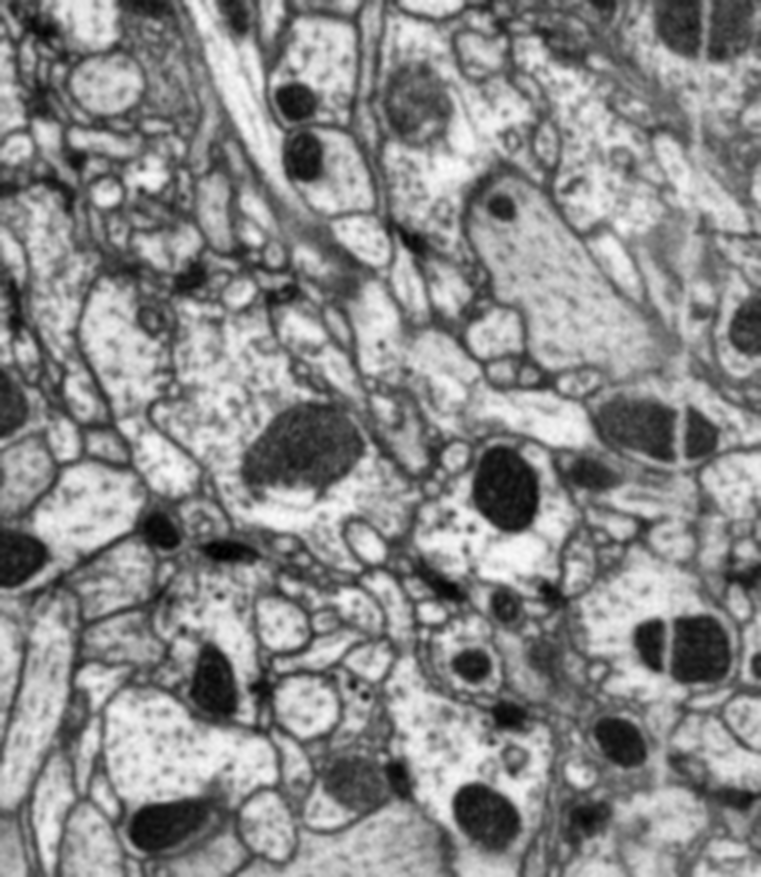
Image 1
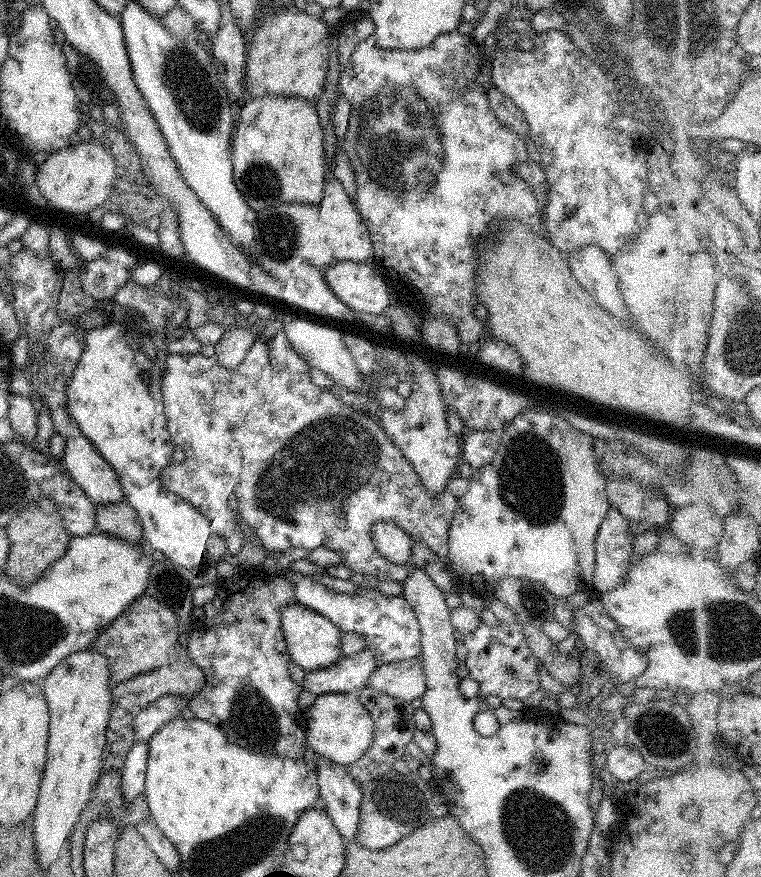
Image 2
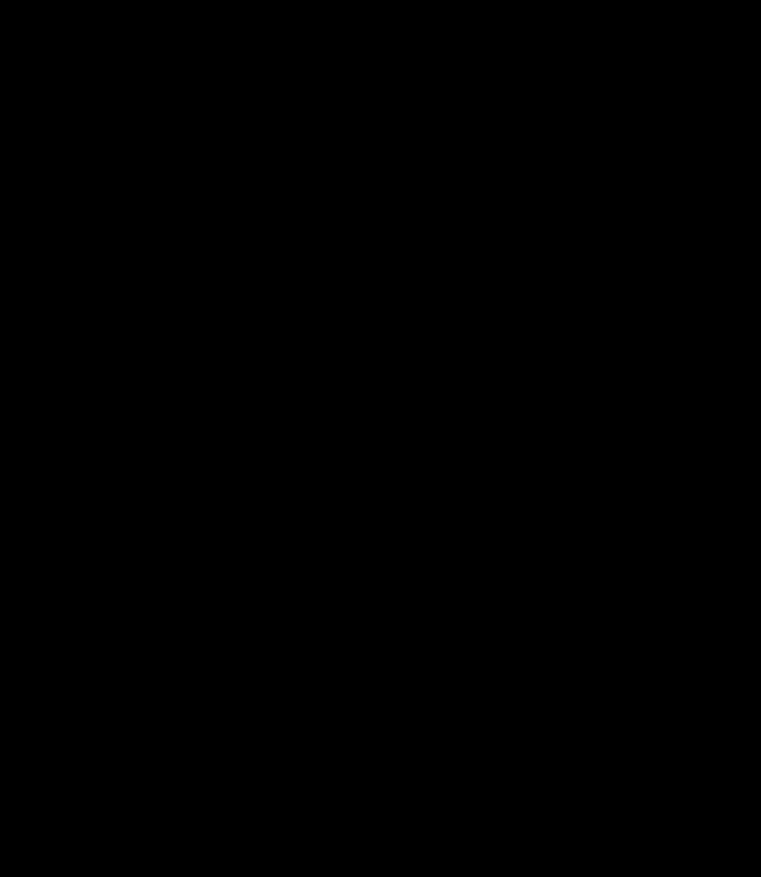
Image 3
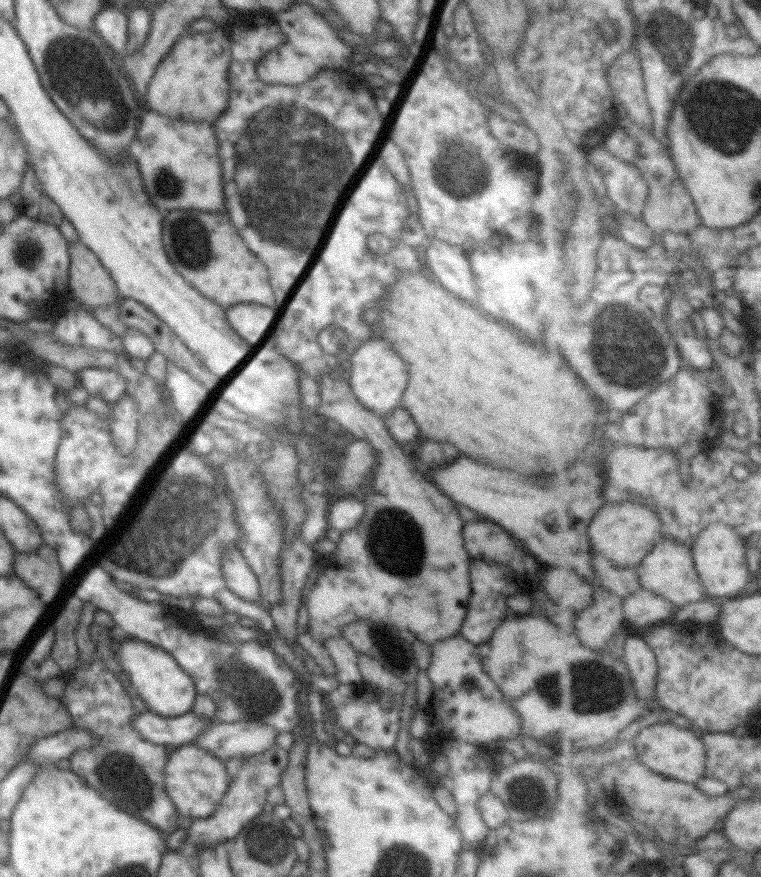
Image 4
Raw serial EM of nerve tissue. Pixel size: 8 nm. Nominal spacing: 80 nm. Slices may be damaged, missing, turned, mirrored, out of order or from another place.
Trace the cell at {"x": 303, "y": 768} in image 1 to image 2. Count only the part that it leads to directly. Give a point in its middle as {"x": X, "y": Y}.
{"x": 341, "y": 795}

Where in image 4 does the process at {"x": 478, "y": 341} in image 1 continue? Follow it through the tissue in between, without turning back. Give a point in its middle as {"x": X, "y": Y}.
{"x": 377, "y": 376}

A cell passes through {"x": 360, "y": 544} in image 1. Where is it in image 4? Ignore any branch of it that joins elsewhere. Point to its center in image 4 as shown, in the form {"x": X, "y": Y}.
{"x": 237, "y": 577}

